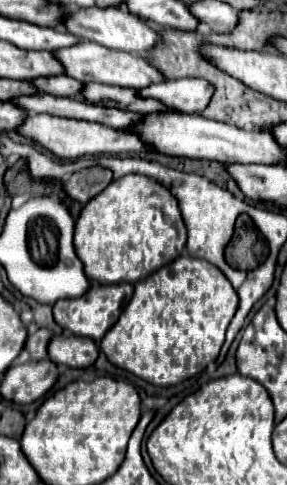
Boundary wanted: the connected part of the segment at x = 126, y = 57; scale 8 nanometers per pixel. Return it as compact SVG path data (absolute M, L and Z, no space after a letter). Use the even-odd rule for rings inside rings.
M78 42L72 48L62 48L54 52L56 58L64 64L66 68L66 76L72 76L80 82L100 82L100 84L112 84L112 86L122 86L122 88L136 88L142 90L154 82L164 82L166 78L160 74L160 70L156 70L150 62L146 62L146 58L138 58L132 56L130 52L120 52L120 50L110 50L104 46L98 46L96 42Z

